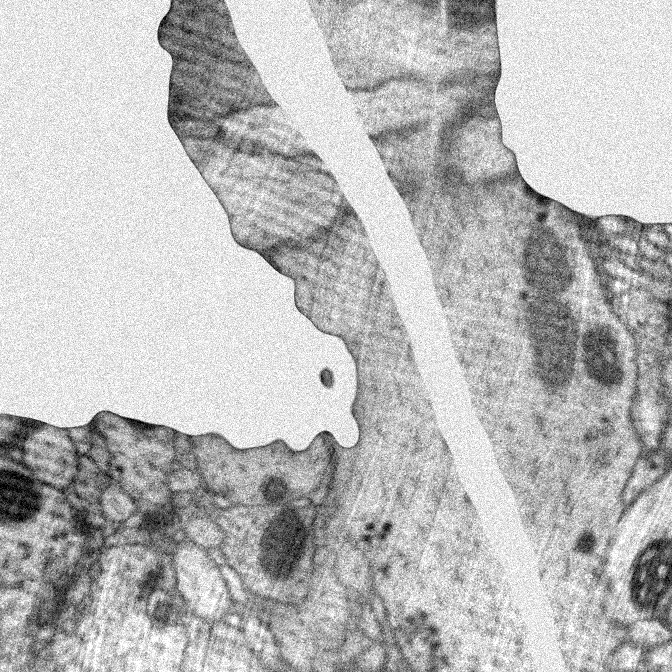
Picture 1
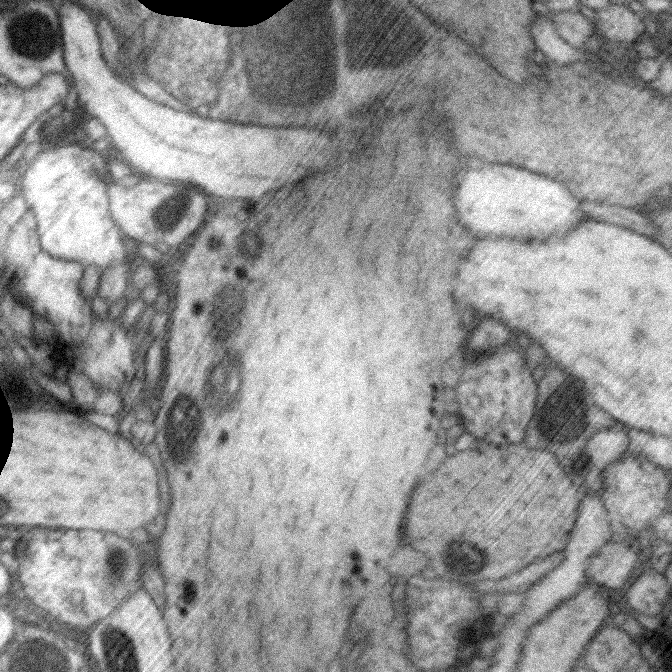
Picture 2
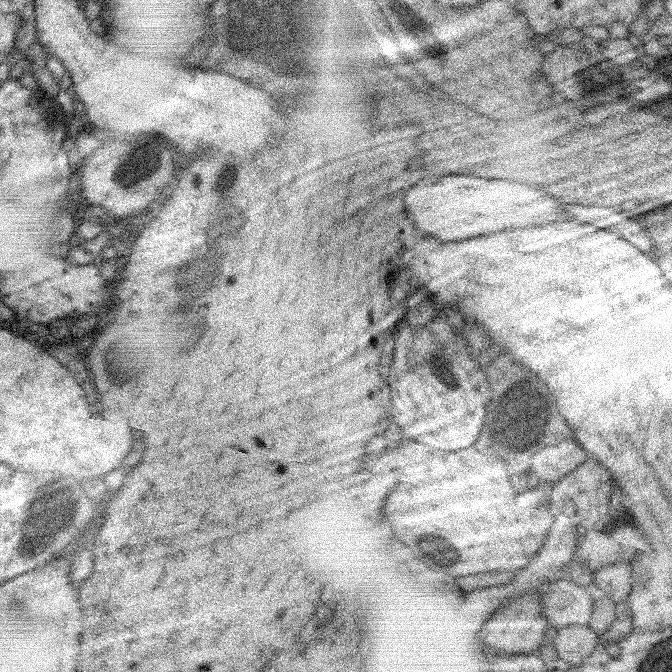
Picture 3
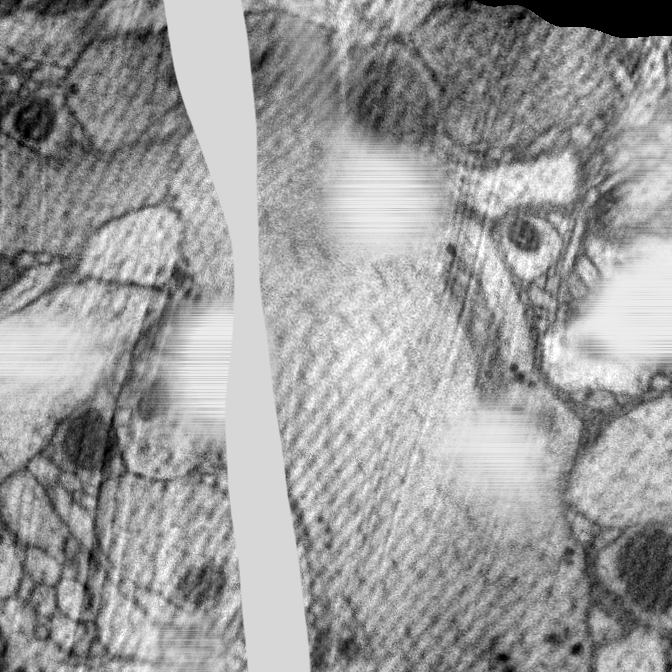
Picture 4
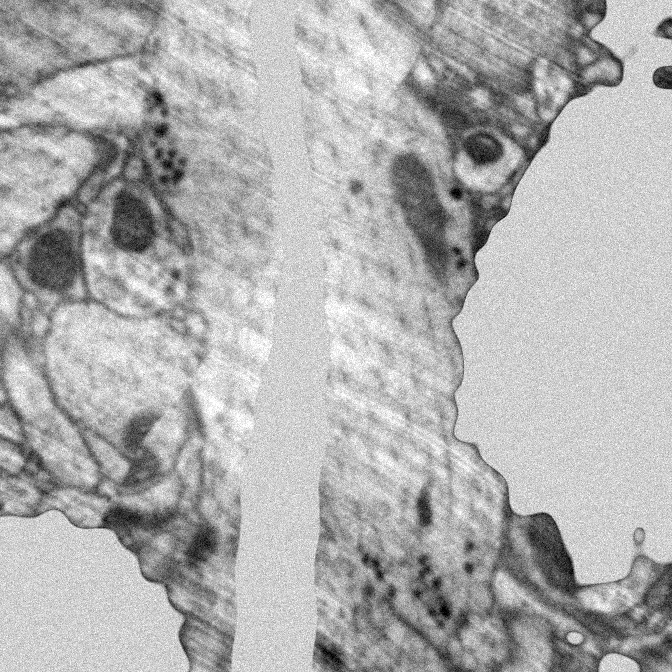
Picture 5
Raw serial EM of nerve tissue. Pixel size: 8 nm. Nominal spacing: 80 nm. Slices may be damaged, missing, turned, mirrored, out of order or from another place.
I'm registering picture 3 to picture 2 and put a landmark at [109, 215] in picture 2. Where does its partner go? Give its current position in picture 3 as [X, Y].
[68, 175]

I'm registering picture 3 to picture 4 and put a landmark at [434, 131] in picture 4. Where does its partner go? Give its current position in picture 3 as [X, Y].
[232, 40]

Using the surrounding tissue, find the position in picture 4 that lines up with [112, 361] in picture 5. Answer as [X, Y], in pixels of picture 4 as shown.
[158, 521]

